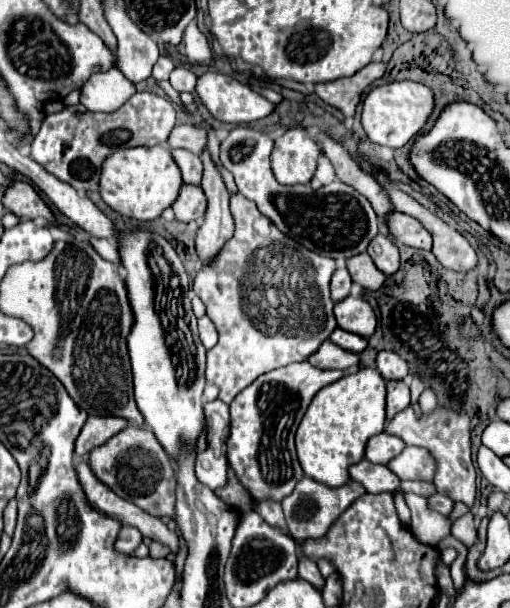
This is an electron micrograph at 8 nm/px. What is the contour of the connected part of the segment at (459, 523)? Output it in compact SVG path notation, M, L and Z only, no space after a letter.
M465 513L463 517L459 517L451 527L451 535L457 537L465 547L471 547L477 541L477 529L473 525L473 515Z

